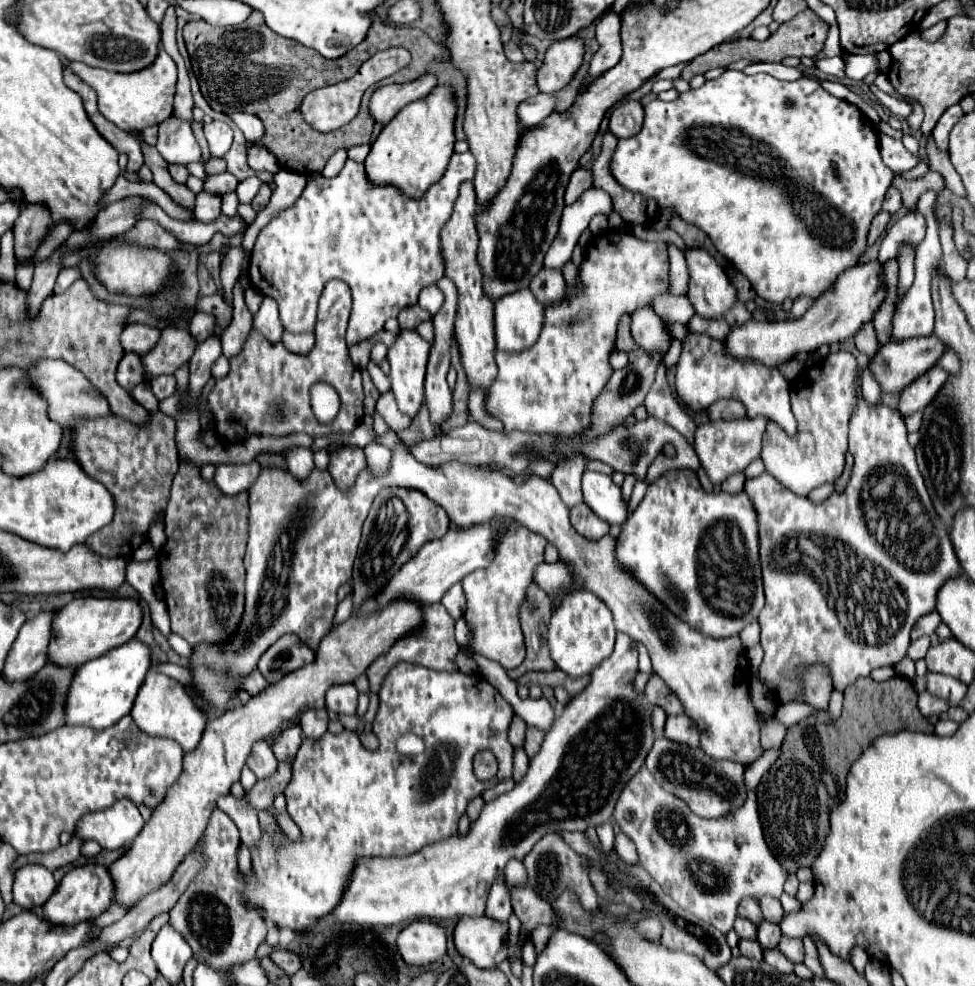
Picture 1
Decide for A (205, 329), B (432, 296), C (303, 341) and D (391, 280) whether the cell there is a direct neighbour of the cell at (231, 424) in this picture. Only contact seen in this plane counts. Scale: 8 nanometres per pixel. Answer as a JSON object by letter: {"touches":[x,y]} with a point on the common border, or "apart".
{"A":"apart","B":"apart","C":{"touches":[297,352]},"D":{"touches":[349,312]}}

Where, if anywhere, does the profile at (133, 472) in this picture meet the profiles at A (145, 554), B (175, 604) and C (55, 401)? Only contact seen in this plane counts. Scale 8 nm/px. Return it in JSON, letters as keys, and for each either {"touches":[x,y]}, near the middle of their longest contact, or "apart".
{"A":{"touches":[138,548]},"B":{"touches":[171,488]},"C":{"touches":[89,419]}}

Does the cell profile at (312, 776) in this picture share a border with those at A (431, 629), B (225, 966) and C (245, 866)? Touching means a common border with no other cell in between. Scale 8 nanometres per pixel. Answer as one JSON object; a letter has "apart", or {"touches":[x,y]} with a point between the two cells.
{"A":{"touches":[414,664]},"B":{"touches":[254,905]},"C":{"touches":[252,865]}}

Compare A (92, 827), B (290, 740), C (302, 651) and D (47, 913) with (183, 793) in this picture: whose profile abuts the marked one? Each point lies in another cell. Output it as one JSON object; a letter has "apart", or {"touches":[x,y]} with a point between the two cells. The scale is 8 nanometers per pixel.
{"A":{"touches":[140,830]},"B":{"touches":[285,727]},"C":{"touches":[296,669]},"D":{"touches":[112,884]}}

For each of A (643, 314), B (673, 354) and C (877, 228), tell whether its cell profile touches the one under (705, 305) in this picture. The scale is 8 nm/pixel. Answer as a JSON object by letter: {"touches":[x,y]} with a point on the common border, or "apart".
{"A":"apart","B":"apart","C":"apart"}

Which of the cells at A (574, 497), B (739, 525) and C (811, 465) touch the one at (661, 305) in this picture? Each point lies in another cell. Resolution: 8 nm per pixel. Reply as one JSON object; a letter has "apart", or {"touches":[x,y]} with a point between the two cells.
{"A":"apart","B":"apart","C":"apart"}

